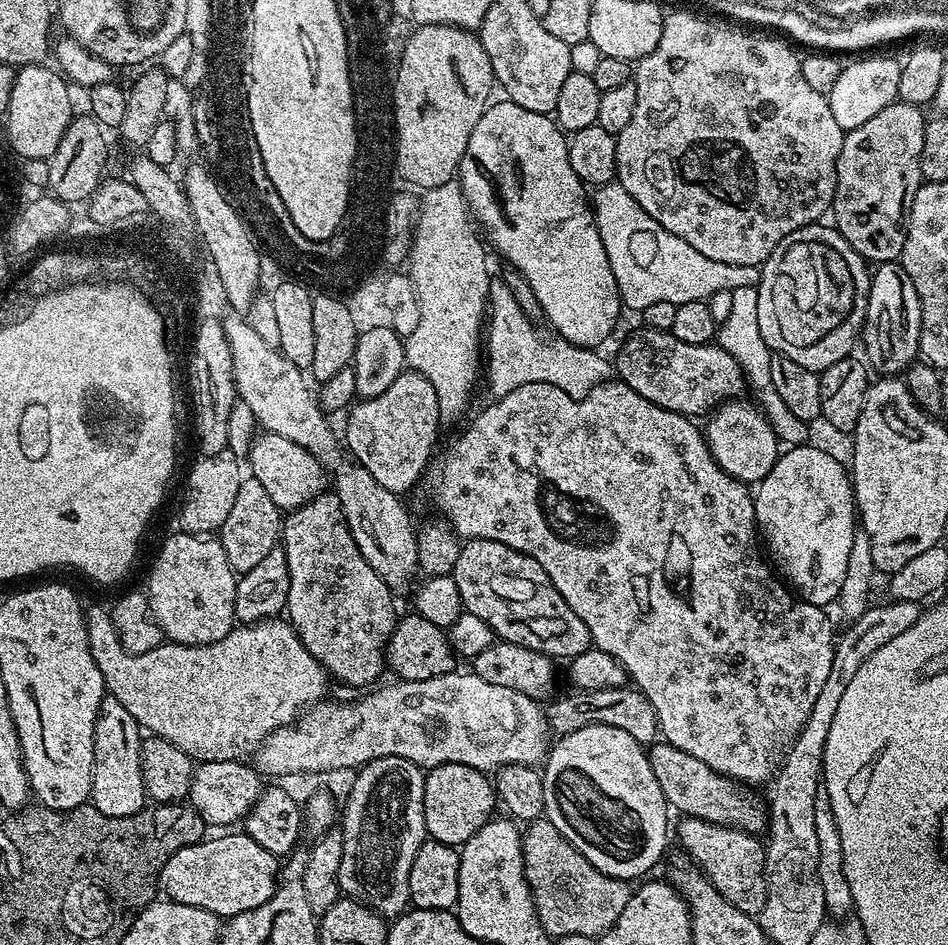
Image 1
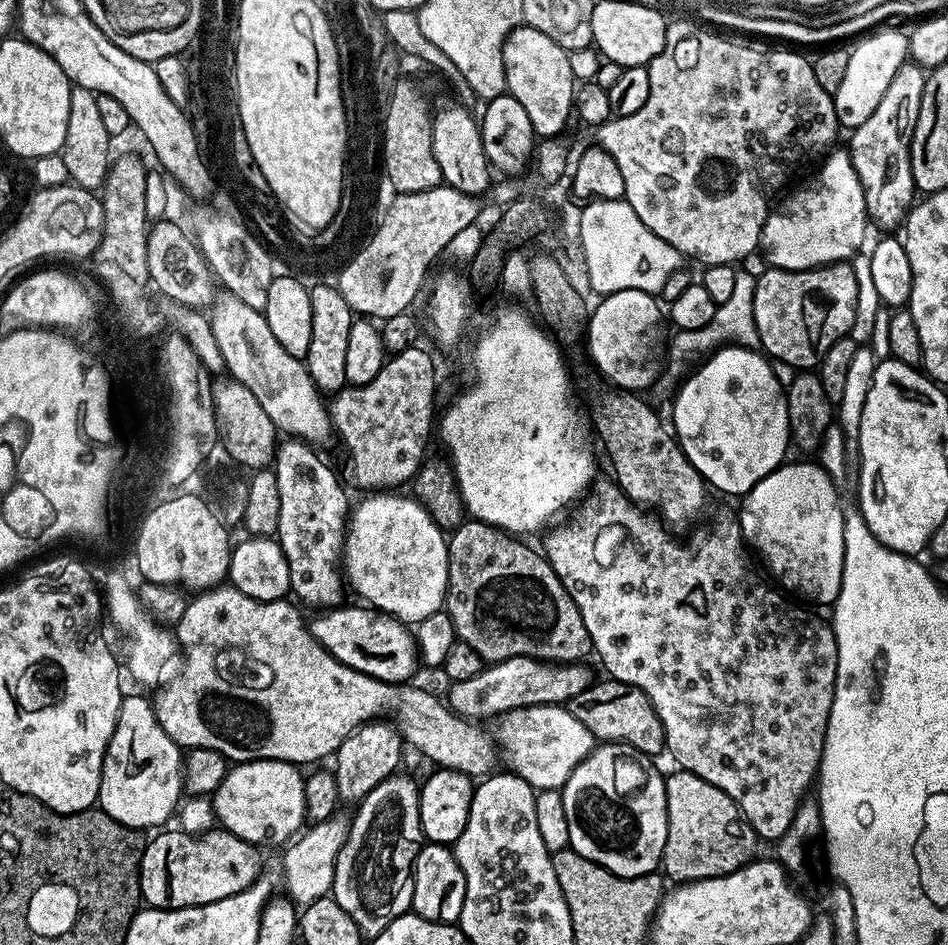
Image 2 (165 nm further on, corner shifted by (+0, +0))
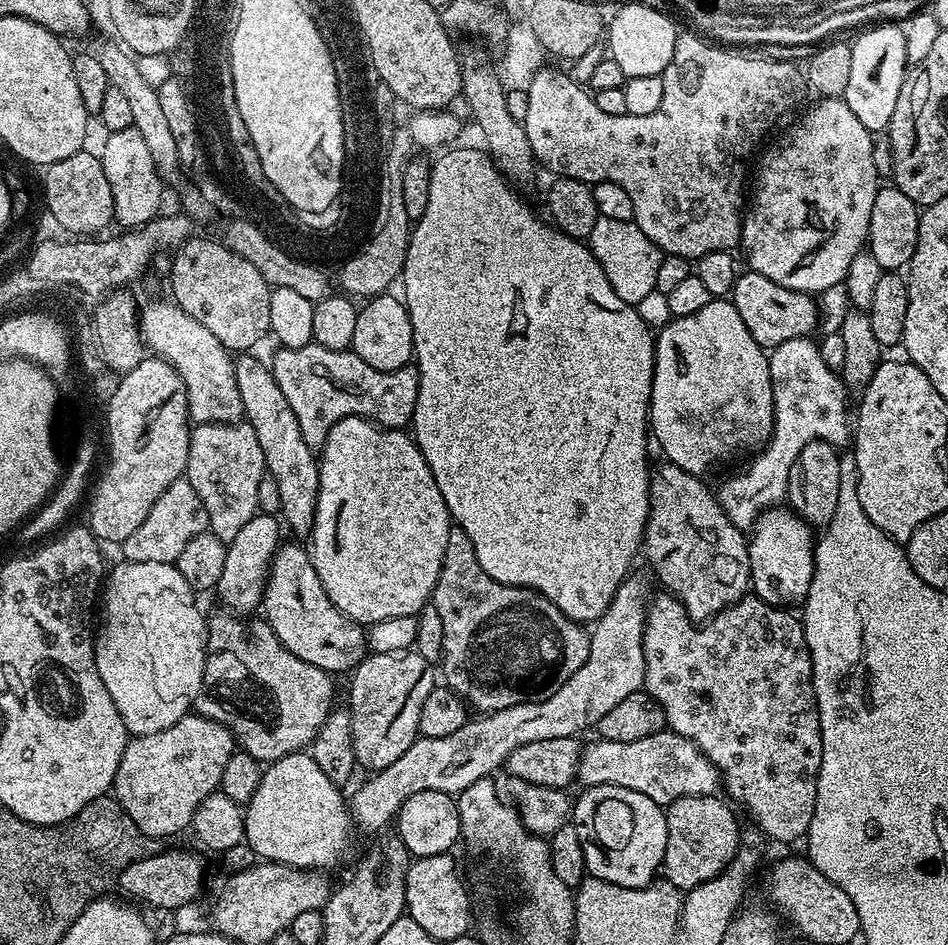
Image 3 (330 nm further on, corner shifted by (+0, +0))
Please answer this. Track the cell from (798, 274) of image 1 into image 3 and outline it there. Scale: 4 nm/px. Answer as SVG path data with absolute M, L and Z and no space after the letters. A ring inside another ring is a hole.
M741 271L732 287L730 299L738 314L742 314L746 330L754 334L754 342L758 342L766 350L771 350L782 342L790 342L794 338L811 337L812 331L817 331L818 304L809 293L778 286L778 282L770 282L770 278L757 272Z

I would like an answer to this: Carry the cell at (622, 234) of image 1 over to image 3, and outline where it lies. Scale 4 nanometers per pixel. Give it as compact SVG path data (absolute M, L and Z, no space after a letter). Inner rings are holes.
M600 216L598 222L594 222L594 230L588 236L586 243L591 248L594 258L598 258L606 278L610 278L614 294L618 294L622 302L640 306L648 295L656 292L656 279L662 253L658 246L654 246L654 242L650 242L650 238L646 238L646 234L642 234L642 230L635 222Z

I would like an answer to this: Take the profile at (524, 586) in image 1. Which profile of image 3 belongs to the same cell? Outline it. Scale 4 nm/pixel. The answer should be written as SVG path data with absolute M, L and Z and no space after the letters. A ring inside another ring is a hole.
M455 526L452 527L450 534L446 538L446 554L442 554L442 570L438 574L438 582L434 586L430 602L438 610L438 615L442 617L442 654L440 655L440 660L442 665L444 664L443 683L456 696L459 696L465 705L471 706L473 709L476 707L475 711L480 714L506 710L510 706L550 698L550 694L554 694L554 690L558 690L558 686L562 686L571 678L574 670L578 670L584 665L586 658L590 654L592 638L589 629L583 623L571 620L569 616L562 614L562 610L558 610L558 606L554 606L554 602L550 602L550 598L546 598L540 592L534 591L533 588L519 588L513 584L503 584L494 578L490 578L490 574L486 574L486 570L482 570L482 566L476 561L474 542L470 542L470 538L466 538L464 531Z

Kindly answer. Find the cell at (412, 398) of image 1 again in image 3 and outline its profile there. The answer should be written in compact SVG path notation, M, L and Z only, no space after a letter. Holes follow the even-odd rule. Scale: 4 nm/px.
M315 342L301 348L280 346L275 350L276 357L270 360L270 367L278 386L282 386L286 402L290 402L290 410L294 410L294 418L298 418L298 427L302 430L306 446L314 450L323 448L330 430L343 416L361 416L363 420L373 420L383 428L404 430L411 425L414 406L418 402L418 370L415 366L389 372L374 370L374 366L366 366L366 362L362 362L362 358L358 358L354 351L326 350L326 346Z

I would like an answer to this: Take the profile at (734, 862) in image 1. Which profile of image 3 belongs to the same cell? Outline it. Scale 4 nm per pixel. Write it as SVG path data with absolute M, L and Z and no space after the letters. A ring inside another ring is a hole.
M716 794L687 796L667 805L664 813L666 850L662 876L675 888L687 890L714 878L731 862L738 850L742 827L740 828L732 813L733 805L727 799L719 800L718 797Z

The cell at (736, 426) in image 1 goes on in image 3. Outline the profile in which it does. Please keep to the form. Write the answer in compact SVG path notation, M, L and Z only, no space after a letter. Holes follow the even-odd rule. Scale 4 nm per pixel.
M713 298L709 304L702 306L702 310L698 310L698 314L677 316L667 322L669 324L654 336L656 357L652 402L648 406L650 432L655 443L657 440L664 451L663 459L687 472L704 474L707 468L715 464L759 453L772 436L772 375L768 365L769 353L754 342L754 334L746 330L742 314L738 314L731 299Z

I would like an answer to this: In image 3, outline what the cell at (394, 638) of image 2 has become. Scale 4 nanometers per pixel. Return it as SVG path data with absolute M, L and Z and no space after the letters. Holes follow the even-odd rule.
M284 542L277 548L264 587L262 616L290 654L298 654L302 662L310 662L310 666L318 666L323 672L351 673L366 656L365 629L330 602L326 590L322 590L322 582L318 582L318 570L314 570L305 545L303 548L300 544Z

